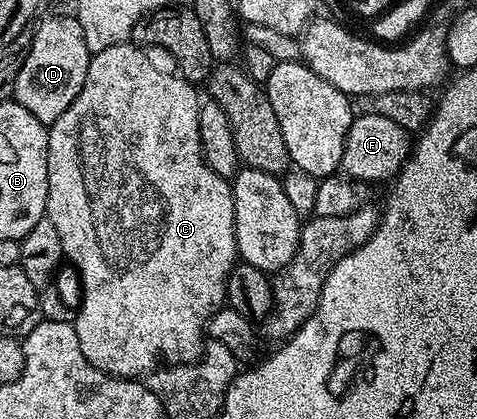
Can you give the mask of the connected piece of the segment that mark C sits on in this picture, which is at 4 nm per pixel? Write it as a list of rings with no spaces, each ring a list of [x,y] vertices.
[[[129,41],[104,48],[104,52],[93,55],[88,64],[88,76],[84,76],[84,88],[68,112],[56,121],[49,123],[48,129],[48,200],[46,217],[56,226],[60,236],[62,253],[78,269],[78,278],[82,281],[82,307],[77,307],[72,318],[74,337],[80,340],[80,352],[96,368],[113,378],[141,379],[160,364],[179,366],[197,362],[202,357],[204,335],[207,333],[207,322],[226,302],[226,281],[230,270],[236,265],[238,245],[234,231],[234,209],[232,208],[231,183],[225,178],[216,176],[202,155],[200,148],[200,124],[198,107],[200,97],[195,83],[190,82],[173,69],[161,70],[147,51]]]

